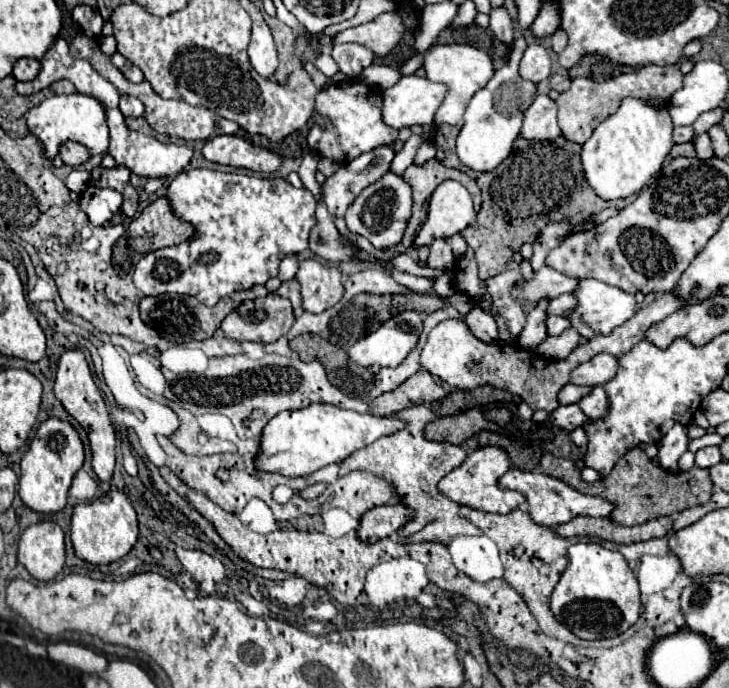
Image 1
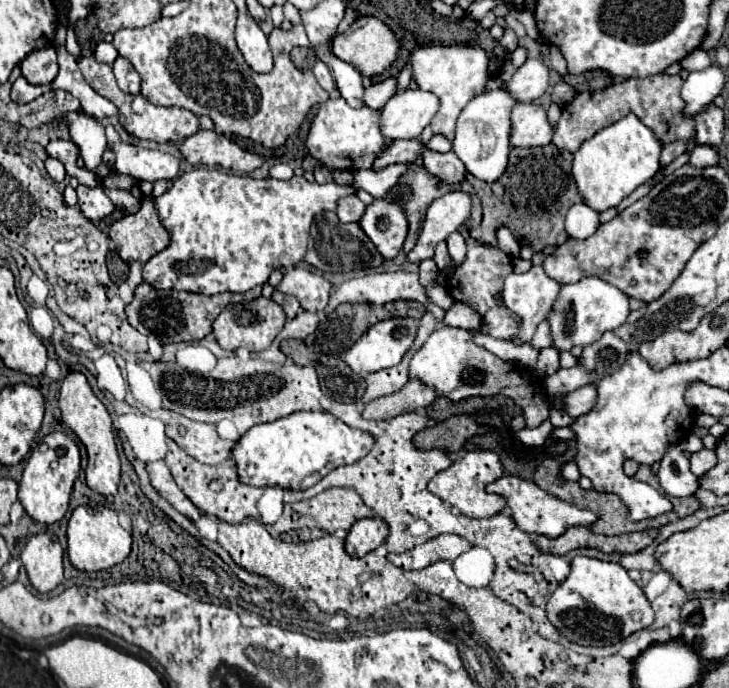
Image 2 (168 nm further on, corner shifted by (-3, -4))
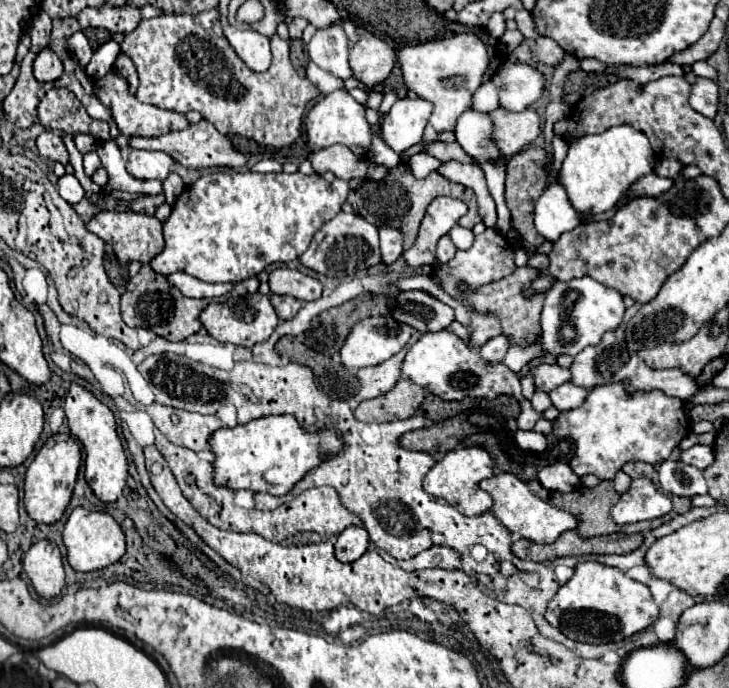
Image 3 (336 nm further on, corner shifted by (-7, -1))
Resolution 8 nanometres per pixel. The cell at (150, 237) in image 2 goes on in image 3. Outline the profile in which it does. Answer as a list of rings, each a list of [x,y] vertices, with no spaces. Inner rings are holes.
[[[103,210],[87,224],[87,230],[97,234],[107,244],[111,244],[113,252],[115,252],[115,256],[121,264],[129,264],[133,260],[137,260],[141,264],[149,264],[149,260],[155,258],[163,250],[161,222],[155,216],[149,216],[149,214],[137,214],[137,212],[119,214],[119,212]]]

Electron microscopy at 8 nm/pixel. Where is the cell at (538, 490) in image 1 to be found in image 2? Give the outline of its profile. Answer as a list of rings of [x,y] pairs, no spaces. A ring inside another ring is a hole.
[[[515,475],[499,477],[497,481],[489,483],[485,487],[485,491],[501,495],[507,501],[507,507],[511,509],[511,517],[513,517],[515,525],[525,533],[537,533],[537,535],[545,535],[549,539],[555,539],[555,537],[563,535],[573,525],[589,527],[597,519],[595,513],[591,513],[587,509],[577,509],[575,505],[571,505],[567,501],[561,501],[561,499],[549,495],[547,491],[539,489],[533,481],[525,481],[525,479],[519,479]]]

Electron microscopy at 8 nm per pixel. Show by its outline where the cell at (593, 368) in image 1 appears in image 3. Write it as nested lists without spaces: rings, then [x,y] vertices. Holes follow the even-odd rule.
[[[541,364],[541,366],[531,368],[531,372],[535,376],[535,386],[539,390],[545,390],[545,392],[551,392],[557,386],[571,380],[571,370],[561,368],[559,364]]]

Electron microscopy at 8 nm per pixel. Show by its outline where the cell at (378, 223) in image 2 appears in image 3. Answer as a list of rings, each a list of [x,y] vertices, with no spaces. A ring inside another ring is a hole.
[[[381,226],[379,238],[381,238],[383,262],[385,264],[395,262],[403,252],[403,234],[399,234],[399,230],[395,230],[393,226]]]

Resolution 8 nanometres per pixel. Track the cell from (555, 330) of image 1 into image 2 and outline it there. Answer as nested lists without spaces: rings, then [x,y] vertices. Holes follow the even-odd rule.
[[[585,277],[571,285],[561,285],[557,301],[547,315],[553,345],[559,351],[569,351],[573,345],[587,347],[595,343],[605,331],[615,331],[627,321],[629,297],[599,277]]]

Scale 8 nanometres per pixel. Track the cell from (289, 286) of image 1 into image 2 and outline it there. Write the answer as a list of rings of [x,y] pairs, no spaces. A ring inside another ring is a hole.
[[[275,291],[275,293],[271,295],[271,299],[283,307],[283,311],[285,311],[287,319],[293,319],[293,317],[297,315],[299,307],[301,307],[301,305],[299,305],[299,301],[297,301],[295,297],[287,297],[285,293],[279,293],[279,291]]]

